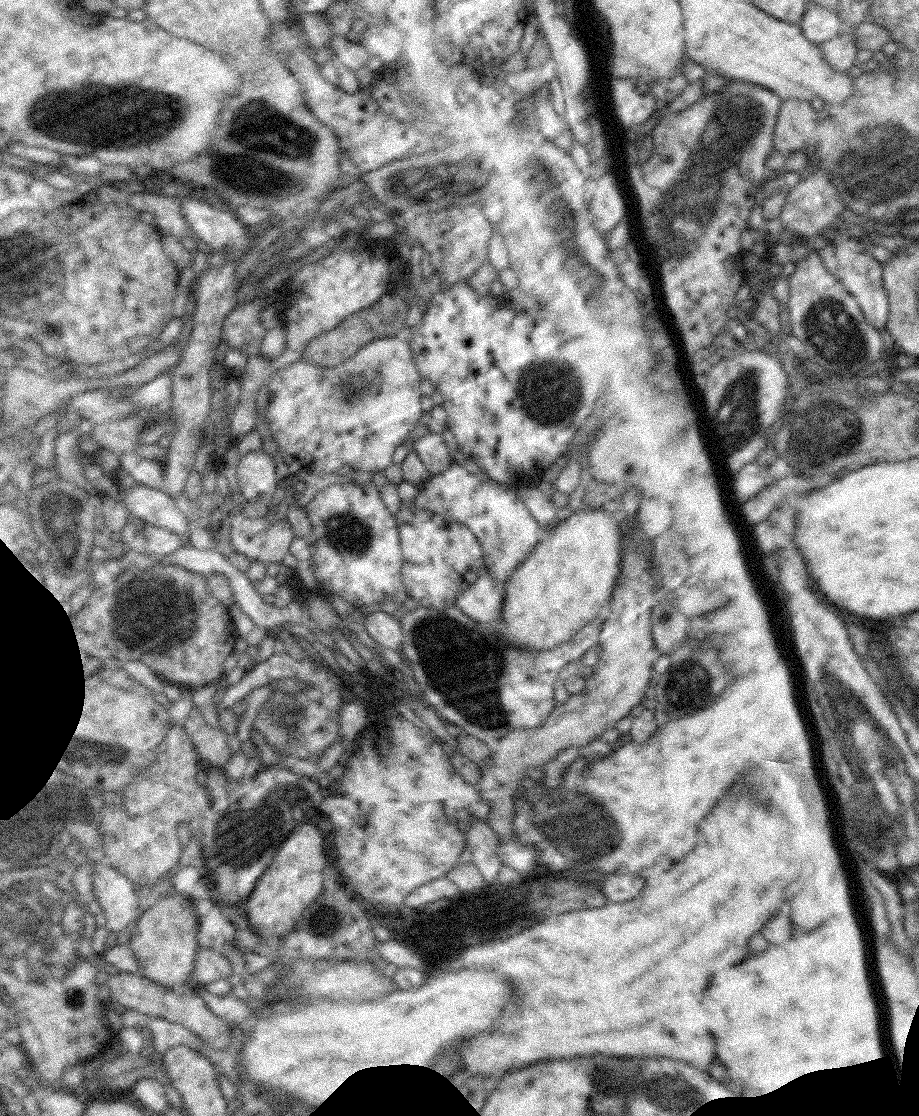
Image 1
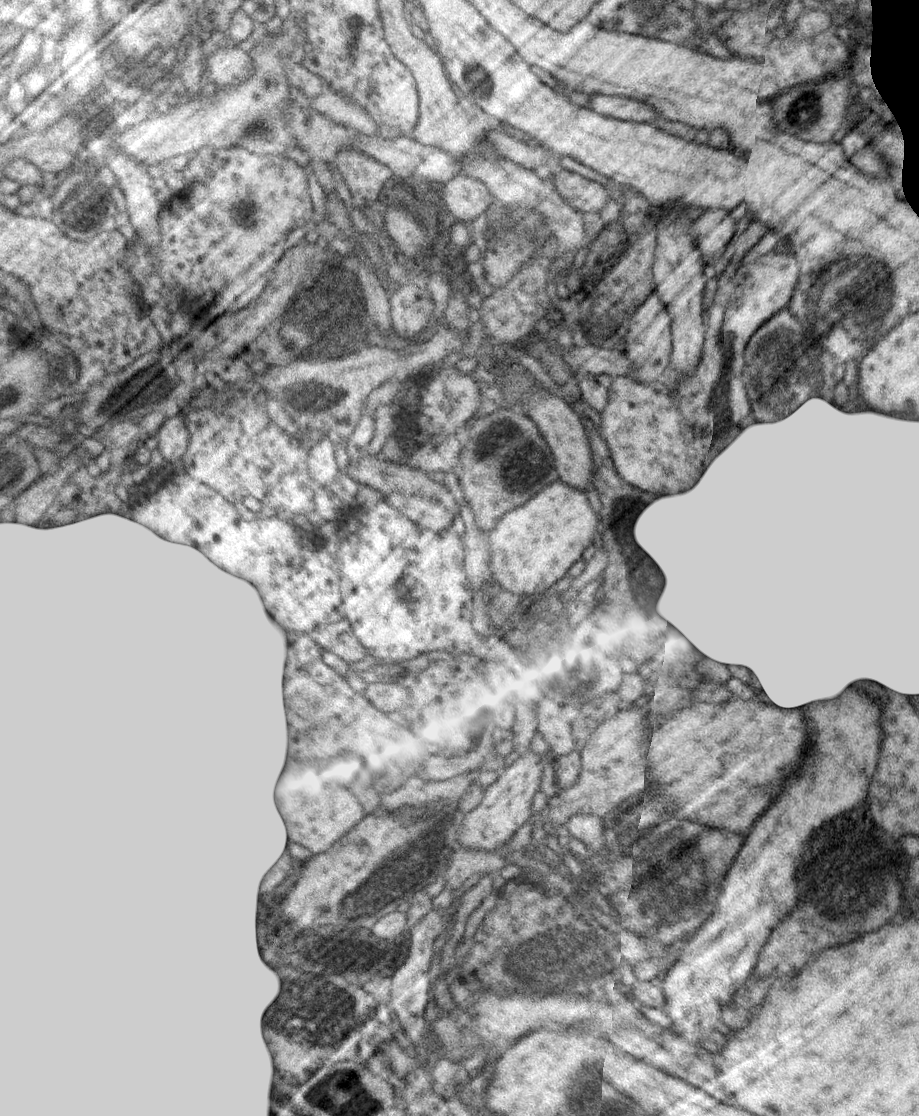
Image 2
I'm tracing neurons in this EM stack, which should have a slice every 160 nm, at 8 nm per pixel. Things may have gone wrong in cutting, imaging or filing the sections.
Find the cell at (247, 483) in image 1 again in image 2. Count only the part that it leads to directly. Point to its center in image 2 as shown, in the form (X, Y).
(173, 439)

